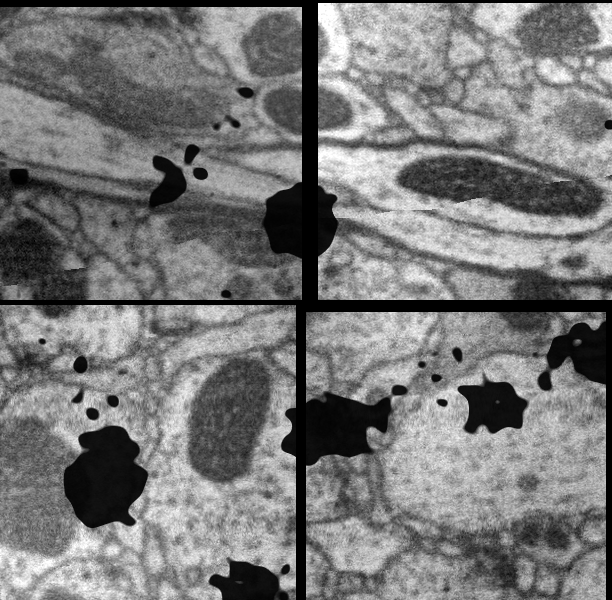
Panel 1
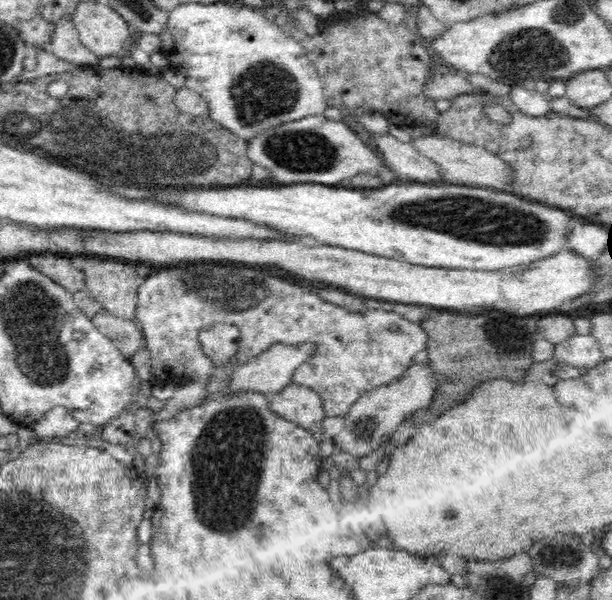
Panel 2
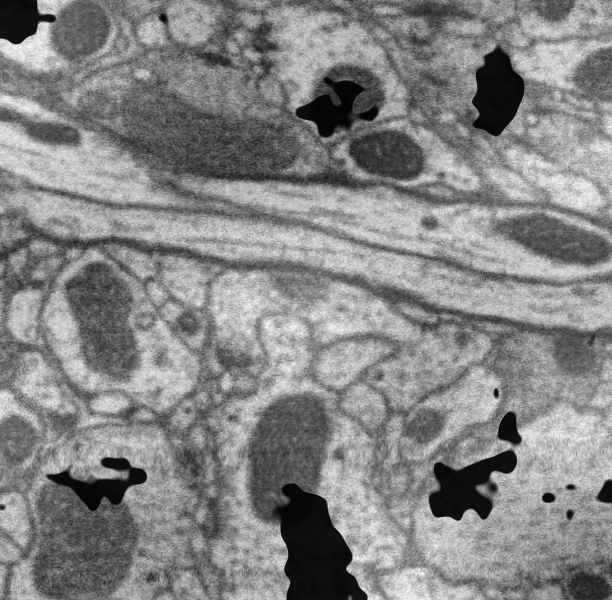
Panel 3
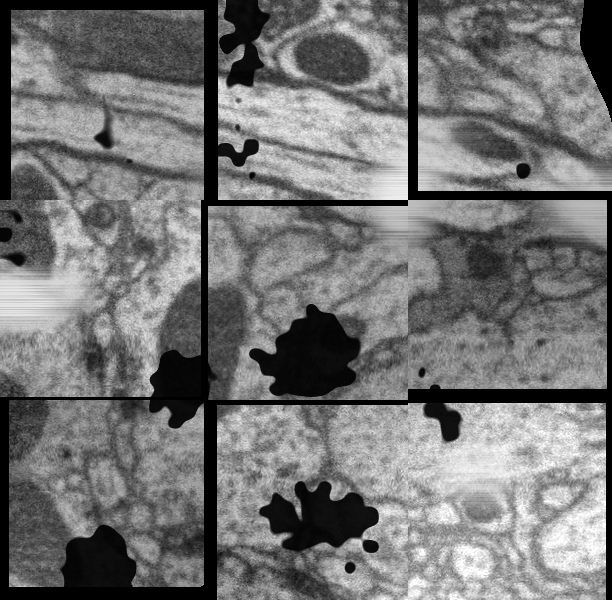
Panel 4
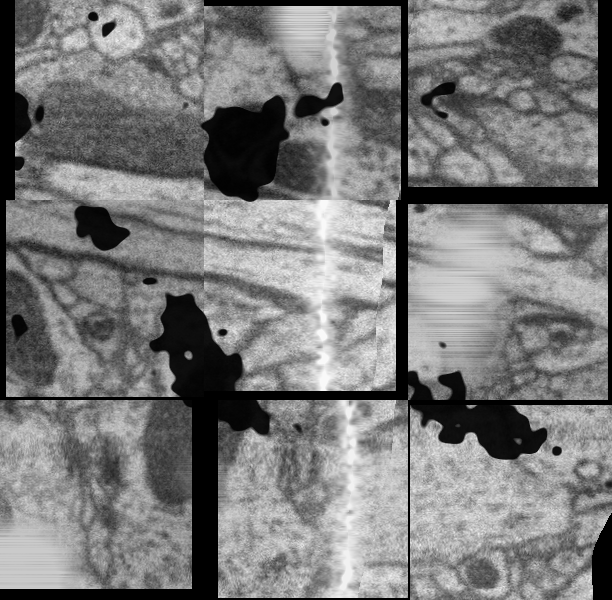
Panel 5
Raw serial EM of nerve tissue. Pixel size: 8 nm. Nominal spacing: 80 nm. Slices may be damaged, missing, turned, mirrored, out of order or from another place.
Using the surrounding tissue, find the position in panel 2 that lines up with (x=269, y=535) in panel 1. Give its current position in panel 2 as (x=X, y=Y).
(x=289, y=576)

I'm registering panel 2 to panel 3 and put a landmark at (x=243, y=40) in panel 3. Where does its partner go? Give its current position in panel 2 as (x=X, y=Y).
(x=154, y=49)

